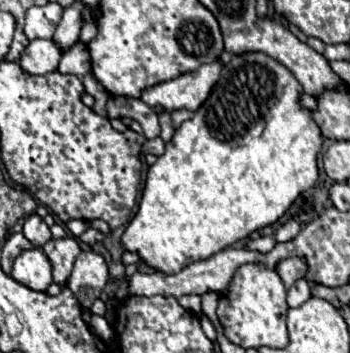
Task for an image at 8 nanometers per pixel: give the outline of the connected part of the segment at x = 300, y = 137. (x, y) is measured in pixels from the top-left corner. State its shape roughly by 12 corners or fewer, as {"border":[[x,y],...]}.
{"border":[[231,56],[121,238],[173,274],[319,178],[303,86]]}

